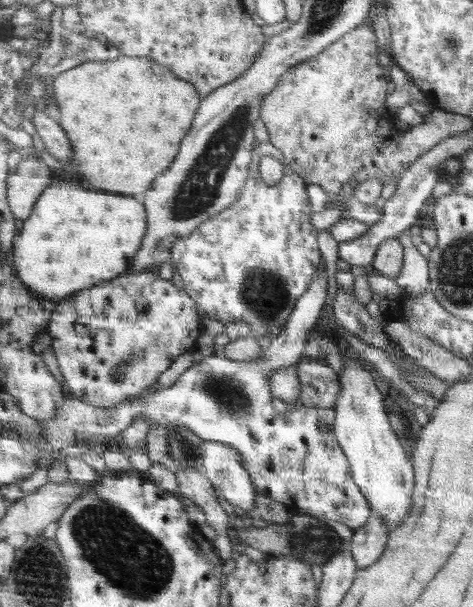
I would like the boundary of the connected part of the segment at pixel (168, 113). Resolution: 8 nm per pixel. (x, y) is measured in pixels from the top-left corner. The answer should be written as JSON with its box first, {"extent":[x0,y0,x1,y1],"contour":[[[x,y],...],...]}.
{"extent":[52,56,202,196],"contour":[[[122,56],[118,60],[106,62],[86,62],[60,74],[52,84],[52,100],[56,98],[56,108],[60,108],[60,126],[70,138],[74,150],[74,170],[84,186],[116,192],[120,196],[140,196],[154,188],[154,182],[164,174],[174,162],[178,150],[182,150],[182,140],[190,134],[192,120],[198,116],[202,106],[202,96],[198,88],[168,68],[160,66],[152,58],[132,58]]]}

